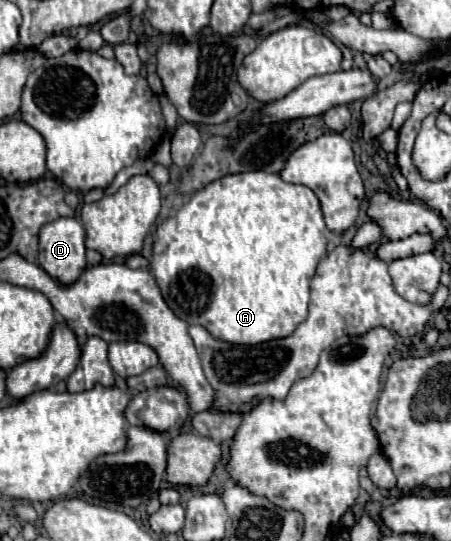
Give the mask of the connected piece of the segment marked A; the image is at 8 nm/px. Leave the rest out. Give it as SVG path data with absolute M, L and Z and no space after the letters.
M266 171L226 175L226 177L218 179L218 181L212 181L204 189L196 191L180 207L180 211L174 217L170 217L162 225L158 225L158 229L156 229L156 241L154 241L154 255L152 255L150 267L152 267L152 273L156 277L158 287L162 291L164 301L168 303L168 307L182 321L186 321L188 325L202 325L202 327L206 327L210 331L210 335L220 337L222 341L228 341L228 343L256 345L256 343L264 343L264 341L288 337L296 329L296 325L300 325L304 321L304 317L308 317L310 279L314 277L316 265L326 255L326 231L328 229L326 229L324 217L320 213L320 201L316 201L316 195L312 193L312 189L308 189L304 185L286 183L278 175L272 175L272 173L266 173Z

